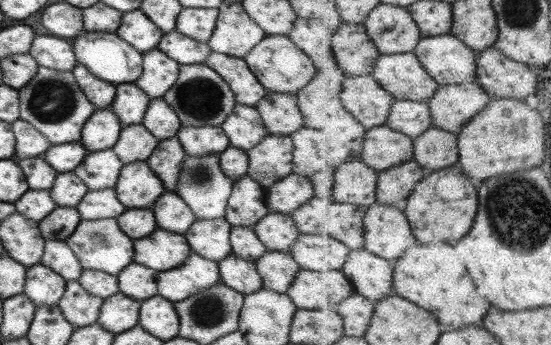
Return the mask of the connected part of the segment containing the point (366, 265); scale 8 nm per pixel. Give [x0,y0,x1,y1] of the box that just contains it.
[342,248,395,302]

